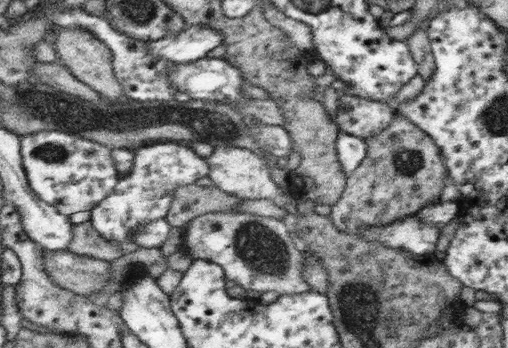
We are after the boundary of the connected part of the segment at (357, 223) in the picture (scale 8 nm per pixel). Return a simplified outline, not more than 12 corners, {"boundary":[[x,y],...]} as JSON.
{"boundary":[[398,111],[363,139],[330,214],[341,231],[391,225],[441,196],[448,169]]}

